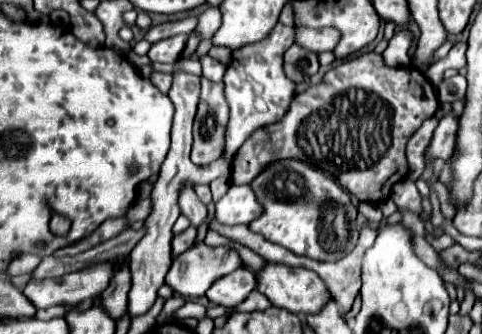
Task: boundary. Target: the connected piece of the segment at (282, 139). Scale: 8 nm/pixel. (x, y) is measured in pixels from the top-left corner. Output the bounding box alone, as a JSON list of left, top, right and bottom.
[231,53,439,203]

